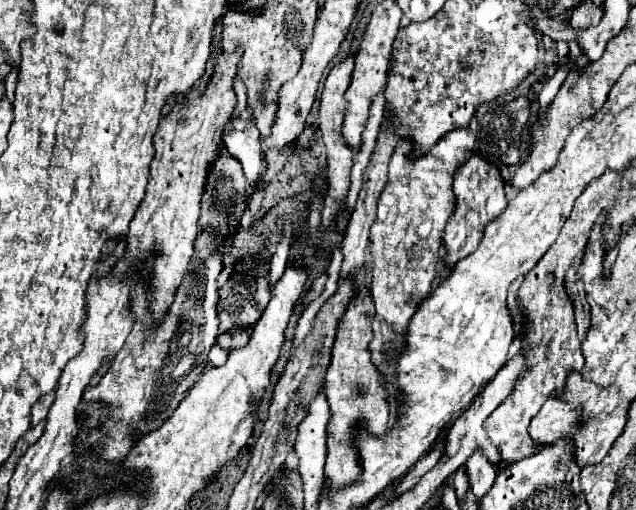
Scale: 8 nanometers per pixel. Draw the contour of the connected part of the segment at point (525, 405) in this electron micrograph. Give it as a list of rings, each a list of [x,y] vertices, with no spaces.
[[[607,172],[605,176],[591,182],[591,186],[587,186],[587,190],[579,196],[579,202],[575,202],[571,218],[563,224],[559,238],[541,256],[531,274],[525,276],[525,282],[519,288],[519,308],[525,308],[529,318],[527,334],[523,340],[527,350],[531,350],[531,370],[519,380],[519,386],[515,386],[511,396],[501,402],[501,406],[483,424],[489,440],[497,446],[503,462],[517,462],[541,450],[541,446],[531,438],[527,430],[533,414],[539,412],[547,398],[561,396],[565,392],[565,380],[569,372],[583,370],[583,354],[577,338],[573,300],[565,290],[565,272],[573,266],[575,258],[589,244],[595,216],[603,214],[603,210],[607,208],[607,196],[611,196],[615,190],[619,190],[619,176],[615,172]]]

